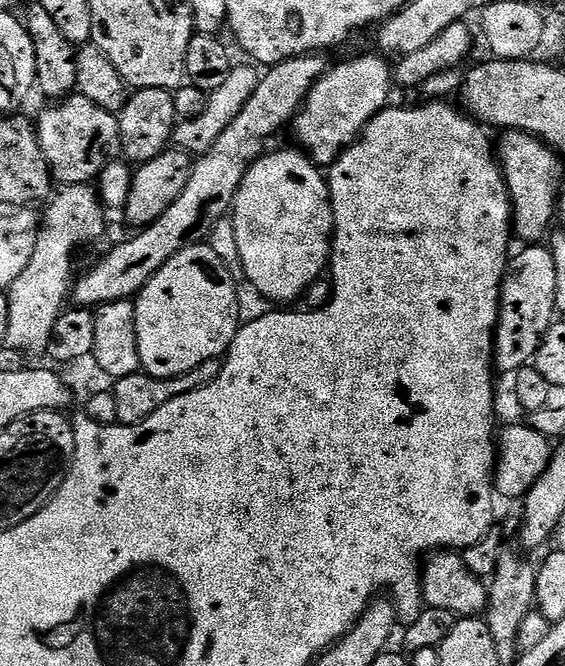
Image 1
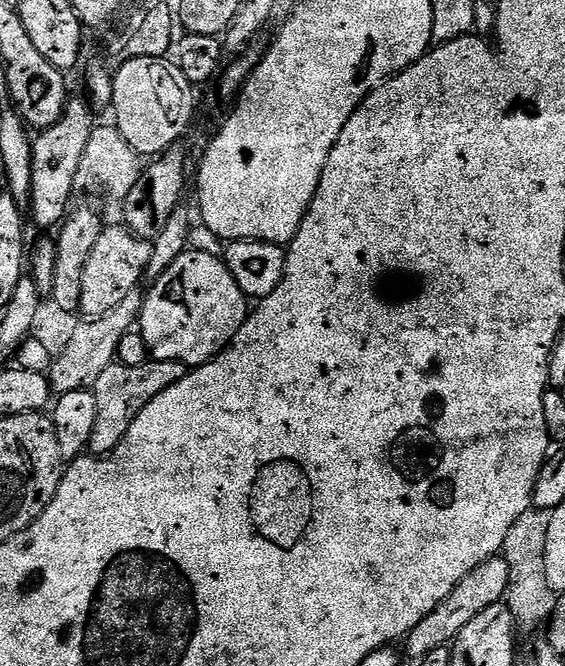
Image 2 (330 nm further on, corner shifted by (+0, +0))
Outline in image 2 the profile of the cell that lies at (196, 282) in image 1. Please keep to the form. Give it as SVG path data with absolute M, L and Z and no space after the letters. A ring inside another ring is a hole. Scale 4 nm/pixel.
M185 250L162 275L155 277L153 284L156 285L150 290L147 289L144 297L144 308L141 310L138 331L146 338L149 353L158 360L177 360L179 364L187 364L189 366L206 364L232 343L232 339L236 337L238 330L244 325L244 321L247 320L250 315L249 297L244 295L244 292L240 289L238 282L234 278L234 274L230 274L227 264L225 264L223 259L219 256L211 256L210 254Z

